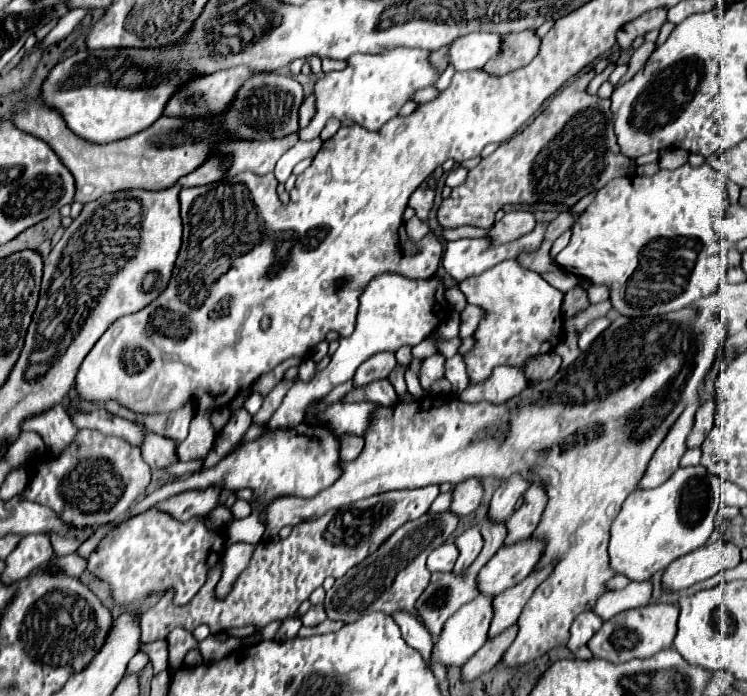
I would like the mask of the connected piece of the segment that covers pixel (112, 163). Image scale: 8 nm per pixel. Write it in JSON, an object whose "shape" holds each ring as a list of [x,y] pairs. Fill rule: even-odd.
{"shape":[[[35,101],[27,107],[27,113],[17,111],[9,115],[15,119],[15,125],[53,147],[57,157],[75,177],[75,201],[87,203],[105,193],[123,191],[123,189],[167,189],[177,183],[179,177],[187,175],[193,167],[203,163],[203,157],[213,151],[215,141],[219,139],[221,131],[217,123],[211,123],[209,129],[203,123],[187,123],[187,119],[175,117],[159,117],[149,129],[135,133],[133,137],[113,141],[107,145],[95,145],[81,137],[77,137],[63,121],[63,117],[55,111],[45,107],[43,103]]]}

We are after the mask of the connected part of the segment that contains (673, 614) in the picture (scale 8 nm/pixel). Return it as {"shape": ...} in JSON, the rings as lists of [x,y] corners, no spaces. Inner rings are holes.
{"shape":[[[649,603],[645,607],[623,611],[615,615],[615,619],[605,621],[603,627],[589,639],[587,647],[591,649],[593,657],[601,657],[611,663],[625,663],[629,659],[651,657],[661,649],[673,645],[673,639],[677,635],[677,615],[679,607],[671,603]]]}

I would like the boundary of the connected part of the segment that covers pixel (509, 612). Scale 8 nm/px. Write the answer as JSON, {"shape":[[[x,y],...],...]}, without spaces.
{"shape":[[[545,567],[541,571],[533,571],[527,579],[523,579],[515,587],[511,587],[507,593],[501,593],[493,599],[493,619],[491,619],[489,639],[497,637],[501,631],[505,631],[517,623],[529,597],[541,585],[541,581],[547,579],[549,573],[551,573],[551,567]]]}

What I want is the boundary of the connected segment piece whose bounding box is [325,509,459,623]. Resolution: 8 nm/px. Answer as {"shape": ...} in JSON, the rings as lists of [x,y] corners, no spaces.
{"shape":[[[453,511],[445,513],[425,513],[419,519],[413,519],[411,523],[405,523],[399,527],[379,551],[371,553],[359,567],[353,567],[347,571],[347,575],[339,577],[335,581],[335,587],[327,591],[325,597],[325,609],[329,619],[335,621],[357,621],[363,615],[369,615],[371,611],[383,611],[383,613],[393,613],[397,609],[407,609],[415,613],[413,605],[417,597],[423,593],[423,589],[429,583],[429,569],[425,565],[429,553],[437,547],[441,547],[449,535],[457,529],[459,517]]]}

